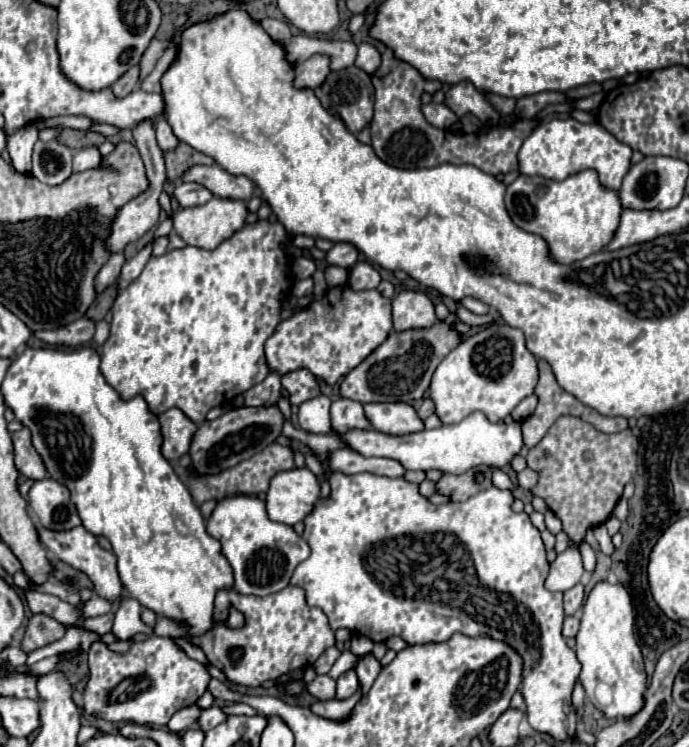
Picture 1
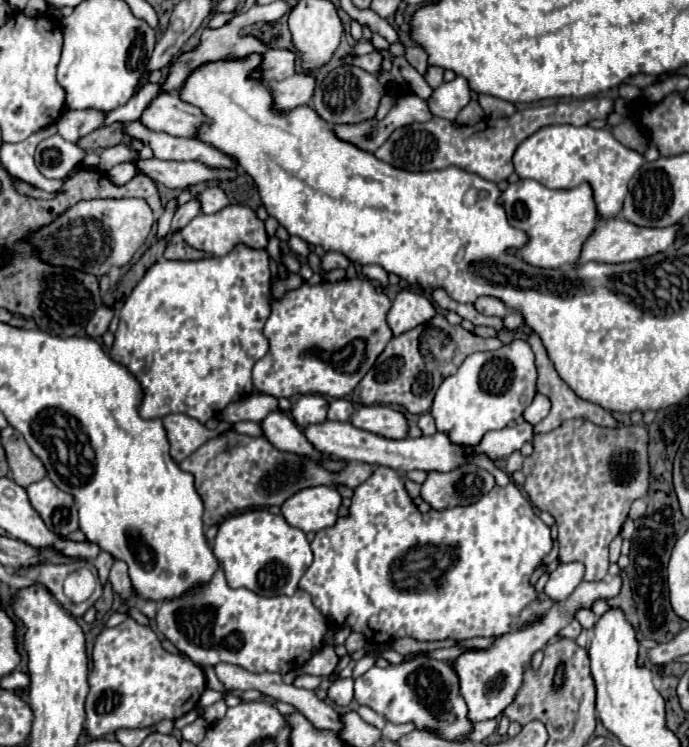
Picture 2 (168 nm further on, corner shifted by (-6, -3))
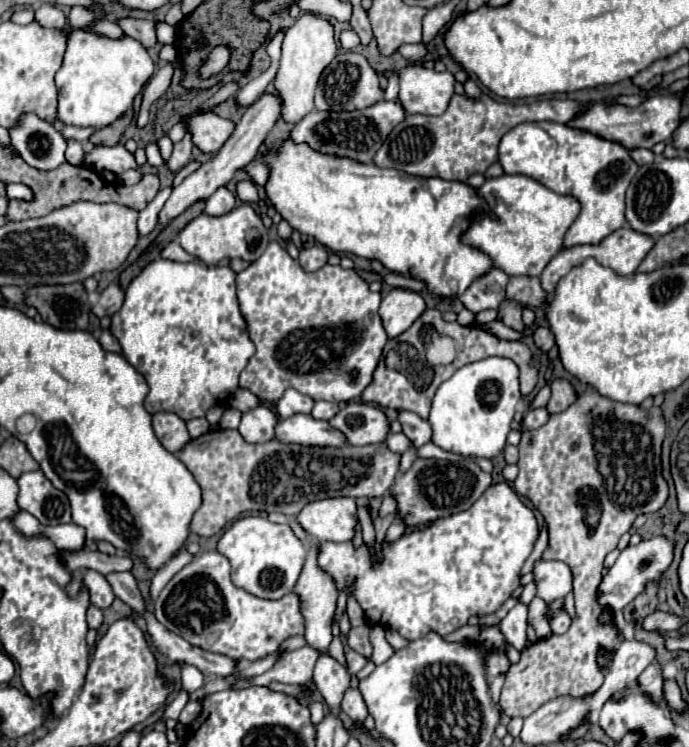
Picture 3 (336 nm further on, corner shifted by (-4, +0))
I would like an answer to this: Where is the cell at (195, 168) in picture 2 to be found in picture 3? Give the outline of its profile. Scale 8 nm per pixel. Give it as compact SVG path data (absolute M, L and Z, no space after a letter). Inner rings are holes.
M122 145L114 147L88 147L84 155L86 167L94 167L94 171L112 171L116 175L124 173L126 169L138 169L134 155L126 151Z

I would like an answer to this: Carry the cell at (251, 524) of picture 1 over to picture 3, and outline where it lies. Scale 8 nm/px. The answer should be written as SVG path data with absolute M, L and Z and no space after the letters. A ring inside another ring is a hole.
M248 515L232 523L218 541L218 551L230 559L232 583L260 599L280 599L288 595L304 567L306 549L288 525L270 523L262 515Z

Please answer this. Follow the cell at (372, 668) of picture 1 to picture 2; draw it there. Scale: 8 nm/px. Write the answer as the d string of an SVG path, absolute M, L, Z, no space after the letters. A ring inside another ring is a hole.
M361 705L357 712L364 721L376 726L380 730L382 730L386 725L386 719L368 706Z

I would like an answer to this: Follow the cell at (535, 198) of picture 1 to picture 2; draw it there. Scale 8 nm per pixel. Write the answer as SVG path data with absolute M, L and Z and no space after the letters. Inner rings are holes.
M518 180L502 192L502 202L506 206L508 222L524 230L530 238L528 244L518 250L518 256L538 268L560 268L566 264L576 264L584 242L602 220L596 210L592 186L588 186L588 182L582 182L570 190L550 190L536 180Z

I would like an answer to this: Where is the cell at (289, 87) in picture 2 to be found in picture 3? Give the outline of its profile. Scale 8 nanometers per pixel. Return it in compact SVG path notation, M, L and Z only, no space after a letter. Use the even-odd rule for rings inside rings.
M262 95L254 105L250 105L244 111L242 119L238 121L232 137L218 151L218 155L212 157L208 163L204 163L198 171L194 171L192 175L188 175L178 187L172 187L172 195L168 197L168 201L164 203L162 211L158 213L158 223L160 225L168 225L174 217L178 217L180 213L184 213L192 203L196 203L200 199L208 199L218 187L228 185L228 181L234 177L234 173L238 169L246 167L254 159L258 147L264 143L264 139L274 129L274 125L276 125L278 119L280 119L280 99L276 95Z

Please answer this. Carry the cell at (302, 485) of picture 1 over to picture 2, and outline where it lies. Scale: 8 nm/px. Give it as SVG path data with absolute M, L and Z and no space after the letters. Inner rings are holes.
M312 486L300 490L300 494L292 494L282 506L282 516L302 532L318 532L336 522L340 502L342 498L332 486Z

